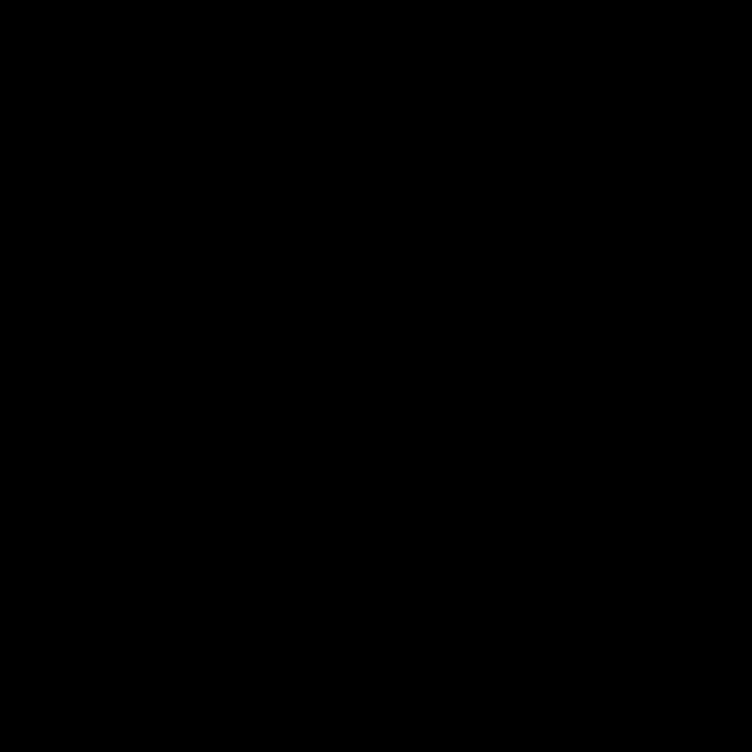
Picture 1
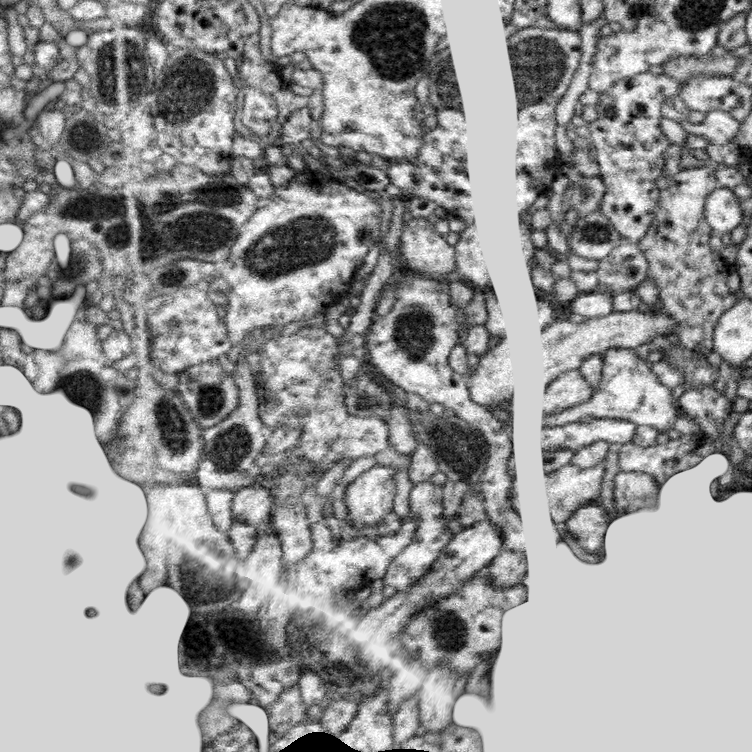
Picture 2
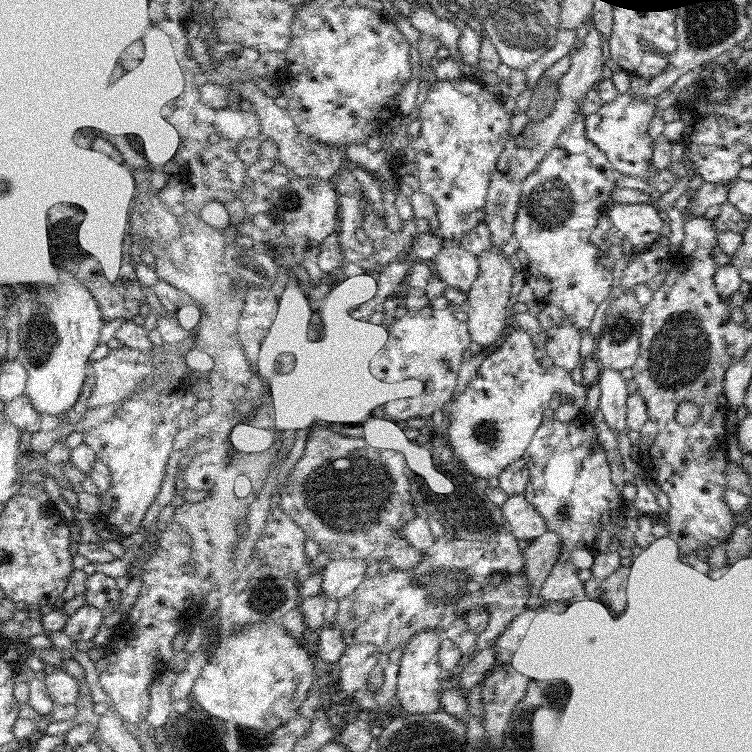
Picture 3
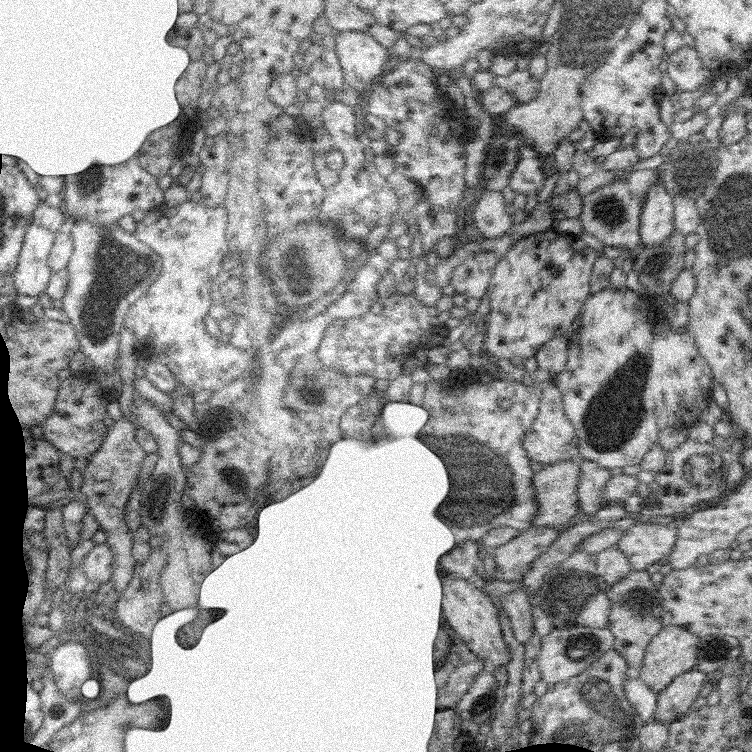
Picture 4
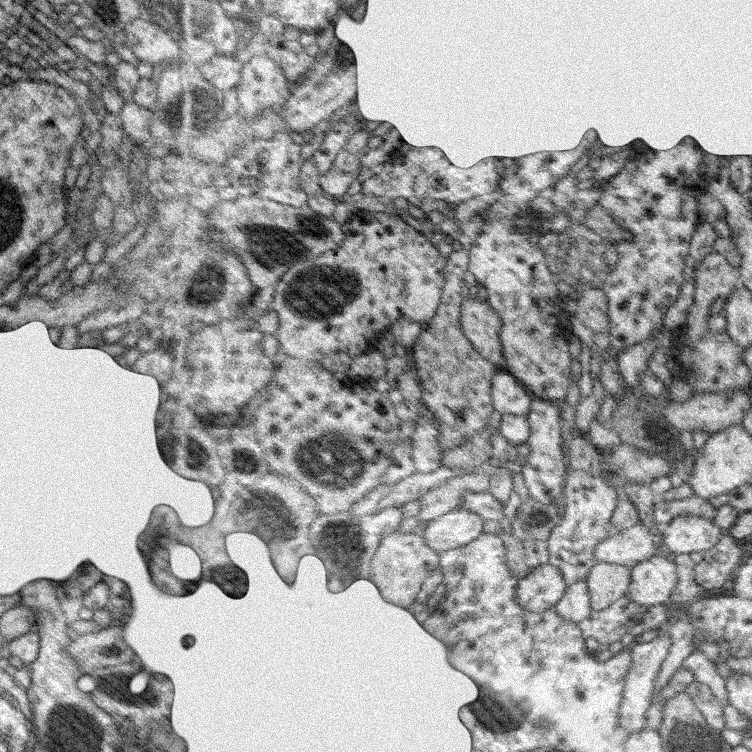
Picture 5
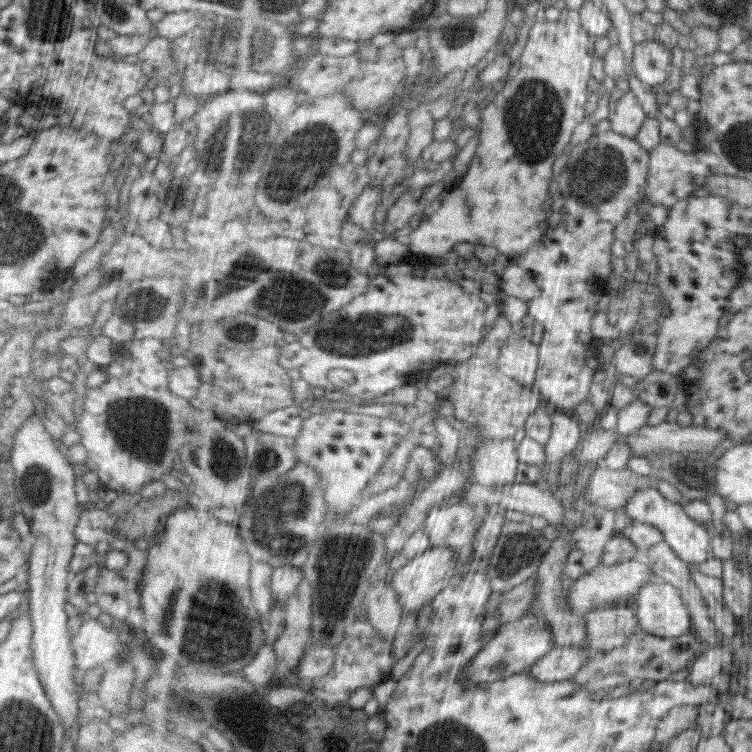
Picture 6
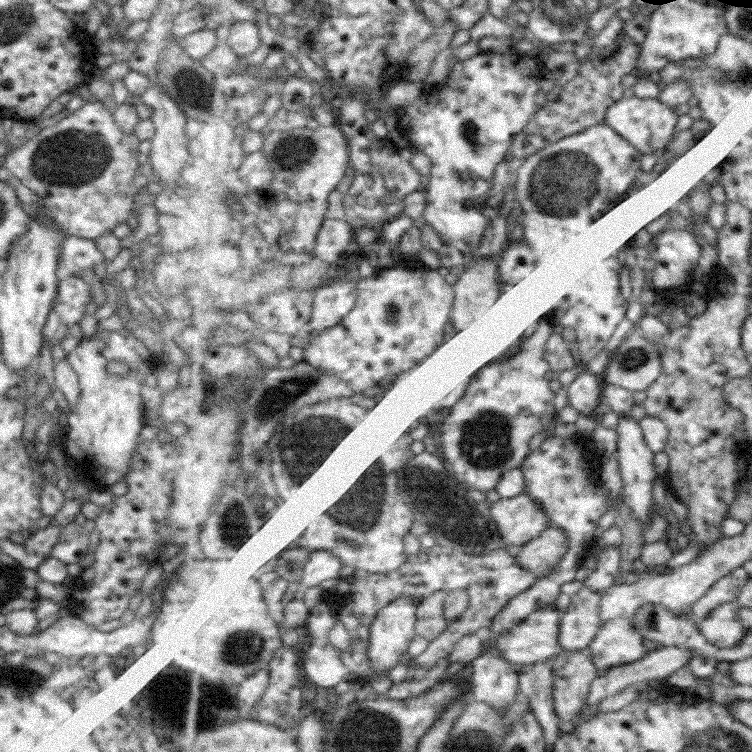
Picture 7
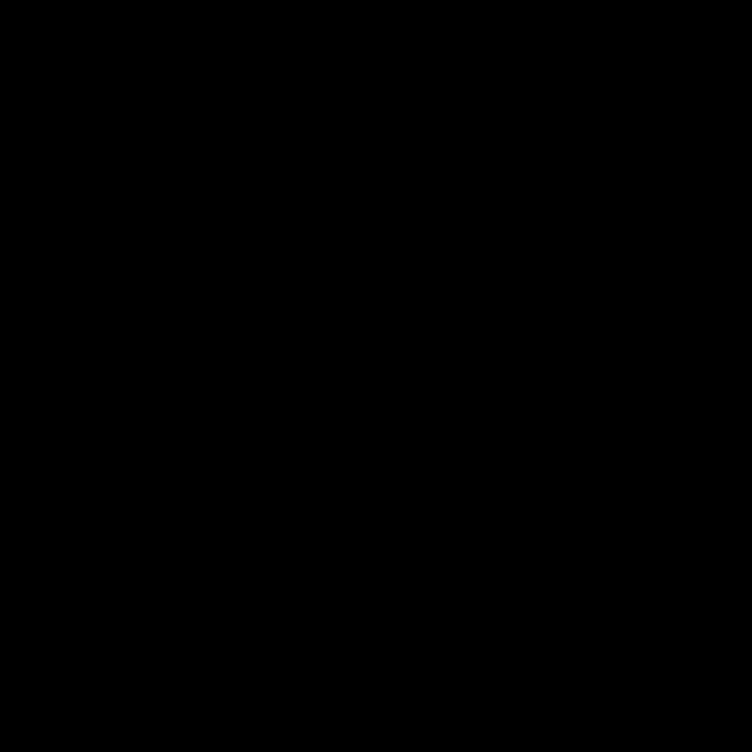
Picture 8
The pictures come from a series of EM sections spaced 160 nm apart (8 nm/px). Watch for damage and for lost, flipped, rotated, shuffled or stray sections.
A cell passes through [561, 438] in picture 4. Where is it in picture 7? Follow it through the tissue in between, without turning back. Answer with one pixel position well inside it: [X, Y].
[522, 519]

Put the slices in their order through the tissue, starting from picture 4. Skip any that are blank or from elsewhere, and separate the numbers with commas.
4, 3, 7, 2, 6, 5

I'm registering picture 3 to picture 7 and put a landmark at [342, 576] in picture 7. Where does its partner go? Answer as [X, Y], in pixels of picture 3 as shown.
[367, 593]

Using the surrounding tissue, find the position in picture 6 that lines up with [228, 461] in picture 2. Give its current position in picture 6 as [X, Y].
[279, 523]

